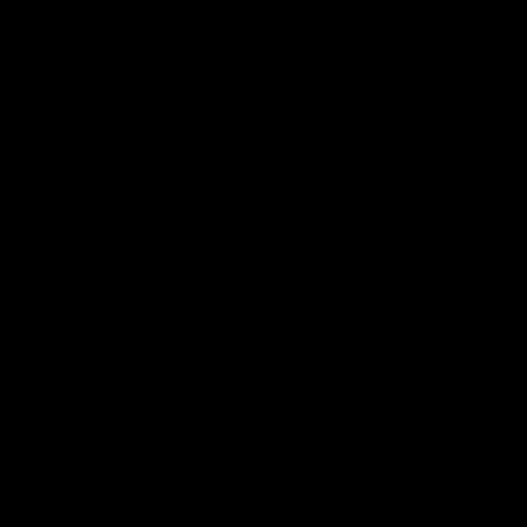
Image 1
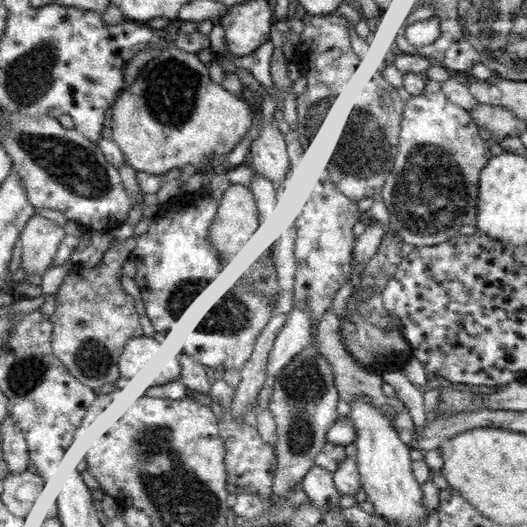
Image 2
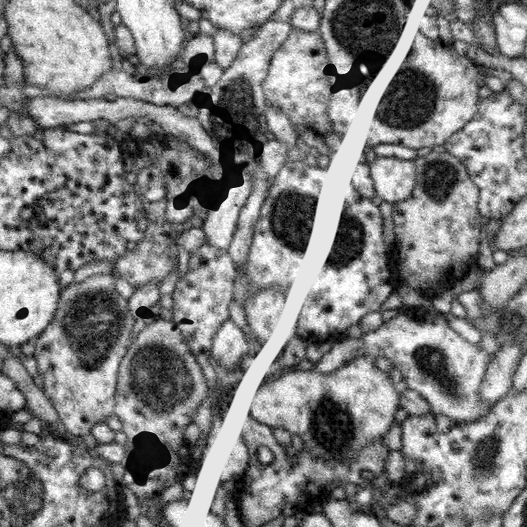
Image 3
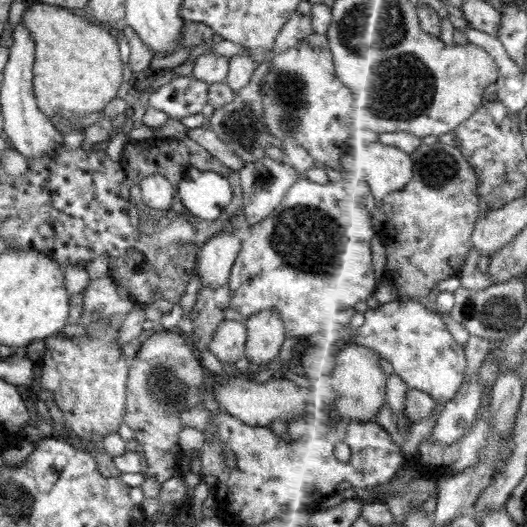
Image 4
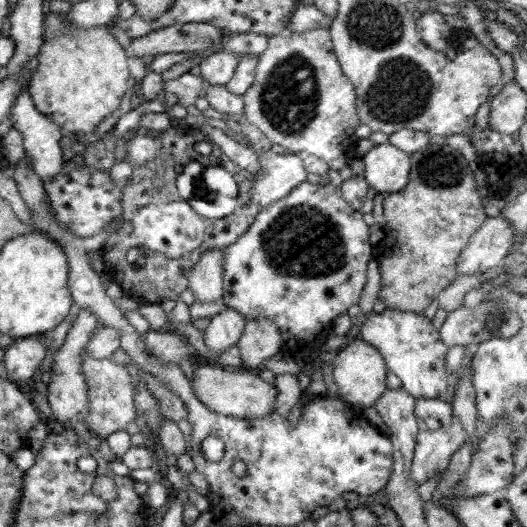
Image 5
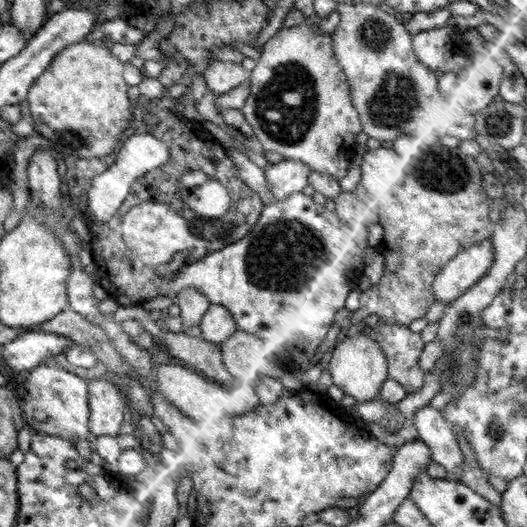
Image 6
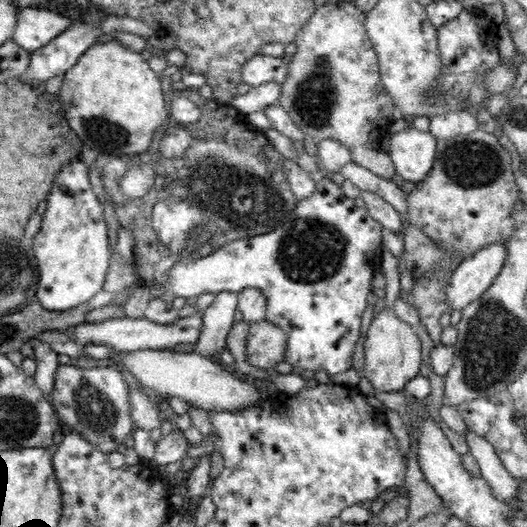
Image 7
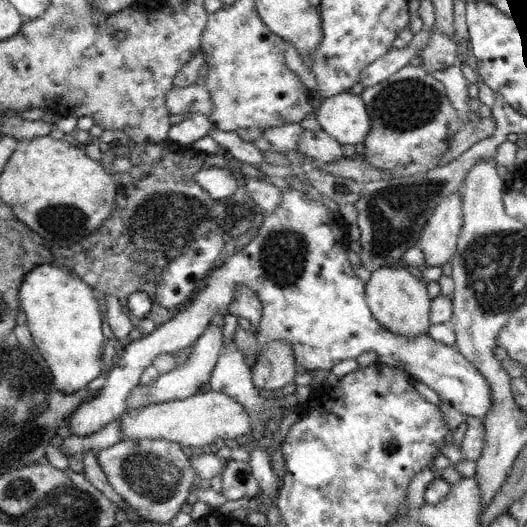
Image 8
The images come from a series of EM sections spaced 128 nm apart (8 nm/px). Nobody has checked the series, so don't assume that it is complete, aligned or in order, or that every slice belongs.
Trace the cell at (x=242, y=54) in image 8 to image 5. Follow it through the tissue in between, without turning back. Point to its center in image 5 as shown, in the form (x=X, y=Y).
(x=299, y=99)

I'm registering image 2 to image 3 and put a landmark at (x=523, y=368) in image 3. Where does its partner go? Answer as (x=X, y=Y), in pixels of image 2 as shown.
(x=0, y=185)

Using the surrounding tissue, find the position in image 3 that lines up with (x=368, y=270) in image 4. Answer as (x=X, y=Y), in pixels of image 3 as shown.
(x=375, y=279)

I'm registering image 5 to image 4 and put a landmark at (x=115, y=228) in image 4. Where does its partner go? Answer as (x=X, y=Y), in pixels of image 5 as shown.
(x=116, y=223)

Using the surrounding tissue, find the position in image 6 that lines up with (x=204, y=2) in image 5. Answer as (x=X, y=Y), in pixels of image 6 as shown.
(x=203, y=6)

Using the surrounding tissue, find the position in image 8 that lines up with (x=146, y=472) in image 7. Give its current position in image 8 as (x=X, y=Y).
(x=216, y=514)

